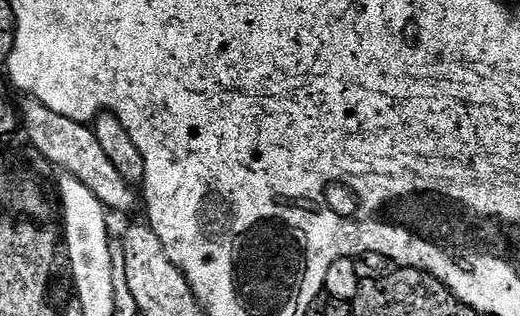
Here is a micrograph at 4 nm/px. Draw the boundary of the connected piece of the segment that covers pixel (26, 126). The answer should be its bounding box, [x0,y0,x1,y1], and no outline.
[20,99,140,212]

